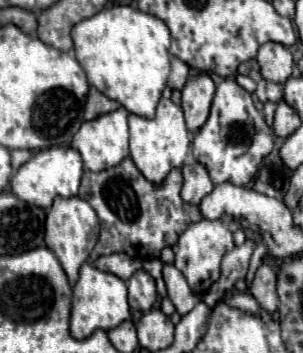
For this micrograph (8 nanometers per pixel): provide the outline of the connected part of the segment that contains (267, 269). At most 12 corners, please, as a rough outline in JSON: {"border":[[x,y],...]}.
{"border":[[274,261],[258,267],[248,291],[270,315],[276,311]]}

